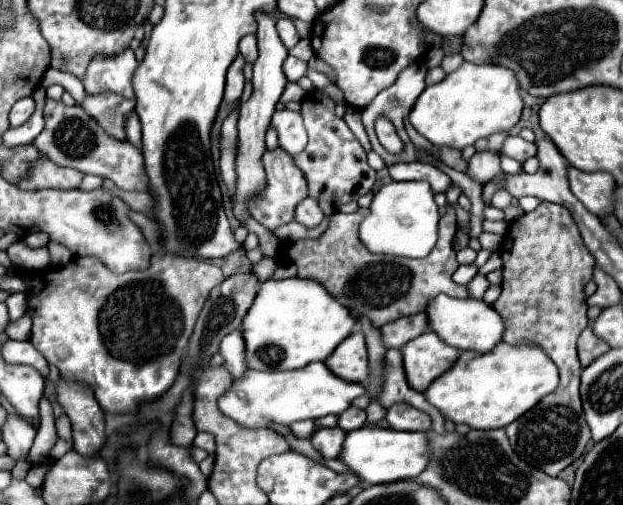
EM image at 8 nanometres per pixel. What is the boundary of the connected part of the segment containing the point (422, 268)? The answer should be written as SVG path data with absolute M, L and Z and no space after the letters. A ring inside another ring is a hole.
M447 206L447 212L439 218L439 240L429 256L419 260L407 260L397 256L385 256L385 254L369 254L359 240L359 224L369 214L367 208L359 208L353 214L333 214L333 222L327 228L325 234L321 234L317 240L297 240L291 242L285 250L285 256L291 264L297 266L299 278L309 278L315 282L321 282L329 294L337 298L341 306L353 314L353 318L369 318L373 326L381 328L383 324L397 320L399 316L411 316L417 312L423 312L425 304L435 298L437 294L445 292L447 296L455 298L467 298L467 288L453 284L451 274L457 270L455 252L451 248L457 222L455 222L455 210ZM363 262L365 262L365 280L363 280Z

